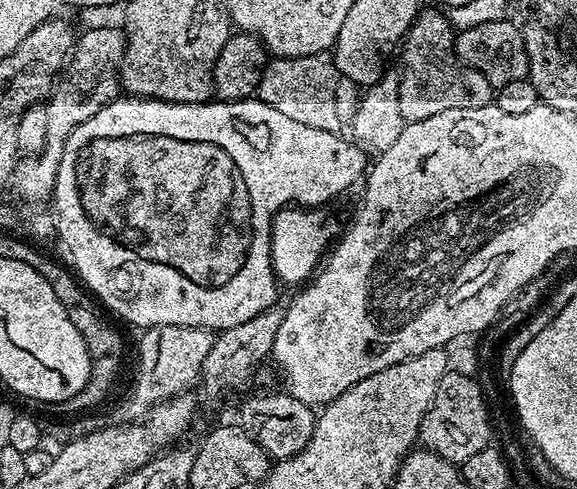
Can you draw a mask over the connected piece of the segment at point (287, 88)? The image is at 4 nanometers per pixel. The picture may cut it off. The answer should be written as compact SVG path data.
M331 51L306 54L302 58L272 58L264 68L260 84L256 88L256 96L266 102L266 106L274 106L274 110L294 118L294 122L302 122L302 126L340 132L342 125L339 122L336 101L340 79Z

